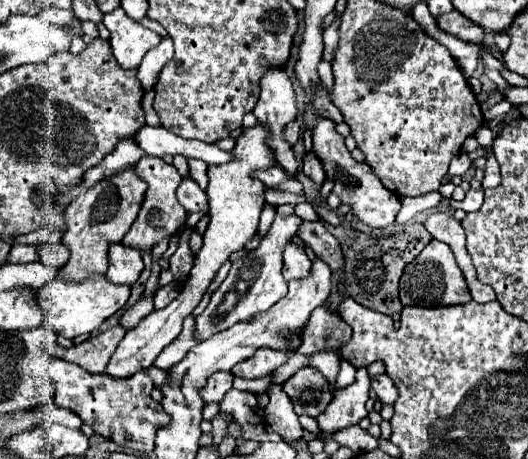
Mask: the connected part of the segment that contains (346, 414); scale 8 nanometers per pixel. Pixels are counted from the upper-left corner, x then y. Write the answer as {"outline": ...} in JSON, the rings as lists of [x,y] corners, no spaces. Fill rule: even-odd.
{"outline":[[[367,367],[358,369],[356,381],[350,387],[336,389],[332,403],[326,407],[322,415],[316,417],[324,437],[330,437],[330,433],[338,429],[358,425],[368,415],[364,407],[368,401],[368,389],[370,389],[370,379]]]}

